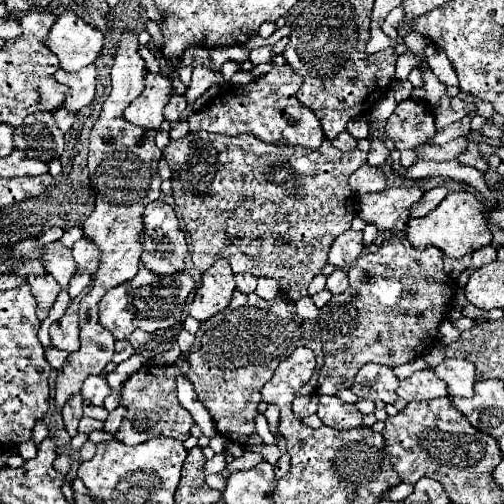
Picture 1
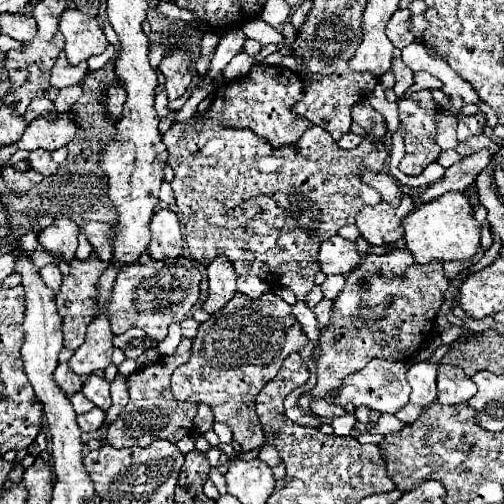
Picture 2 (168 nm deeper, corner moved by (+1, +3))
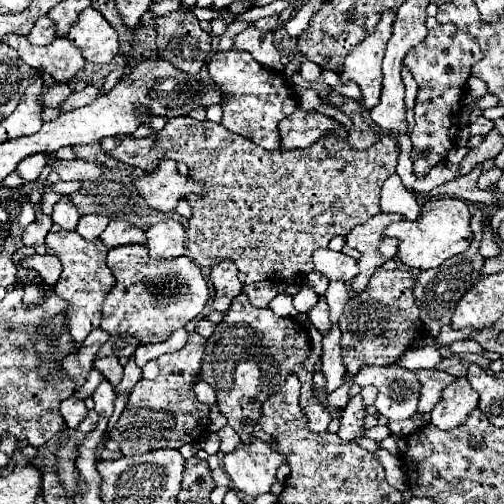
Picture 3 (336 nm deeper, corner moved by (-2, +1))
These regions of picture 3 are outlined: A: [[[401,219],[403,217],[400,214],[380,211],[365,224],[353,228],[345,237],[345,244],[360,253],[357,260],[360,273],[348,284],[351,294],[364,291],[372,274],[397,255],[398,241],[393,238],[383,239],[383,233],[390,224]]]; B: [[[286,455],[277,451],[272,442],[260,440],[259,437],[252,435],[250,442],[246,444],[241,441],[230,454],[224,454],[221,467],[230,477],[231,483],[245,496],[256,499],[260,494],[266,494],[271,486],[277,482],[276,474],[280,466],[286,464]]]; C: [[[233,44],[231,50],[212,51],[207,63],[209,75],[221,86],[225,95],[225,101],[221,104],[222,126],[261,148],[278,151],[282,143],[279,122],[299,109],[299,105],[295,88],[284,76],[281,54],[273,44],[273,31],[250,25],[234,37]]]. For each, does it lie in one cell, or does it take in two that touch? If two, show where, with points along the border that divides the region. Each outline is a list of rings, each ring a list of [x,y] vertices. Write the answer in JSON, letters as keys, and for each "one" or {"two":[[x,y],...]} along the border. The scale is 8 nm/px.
{"A":"one","B":"one","C":{"two":[[232,47],[247,51],[268,69],[282,73]]}}

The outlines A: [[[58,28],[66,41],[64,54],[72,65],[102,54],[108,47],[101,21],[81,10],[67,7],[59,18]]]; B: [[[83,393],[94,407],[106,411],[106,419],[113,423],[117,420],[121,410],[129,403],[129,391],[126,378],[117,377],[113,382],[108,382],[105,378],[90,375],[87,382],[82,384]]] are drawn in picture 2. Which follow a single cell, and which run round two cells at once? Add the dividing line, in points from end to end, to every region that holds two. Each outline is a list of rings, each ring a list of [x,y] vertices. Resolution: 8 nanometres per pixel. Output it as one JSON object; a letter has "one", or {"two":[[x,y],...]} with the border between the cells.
{"A":"one","B":{"two":[[110,382],[109,398],[111,403],[105,410]]}}

